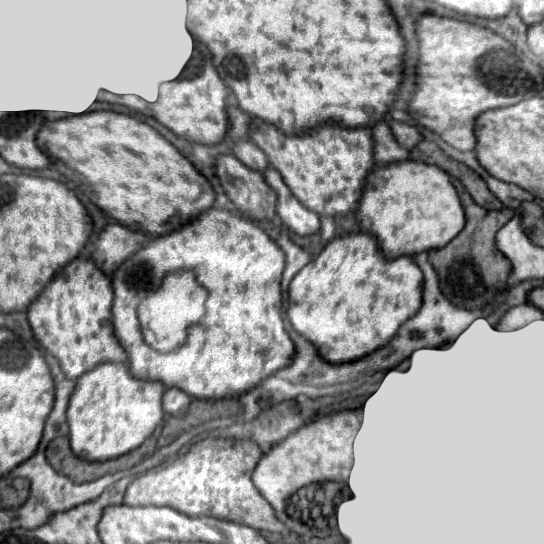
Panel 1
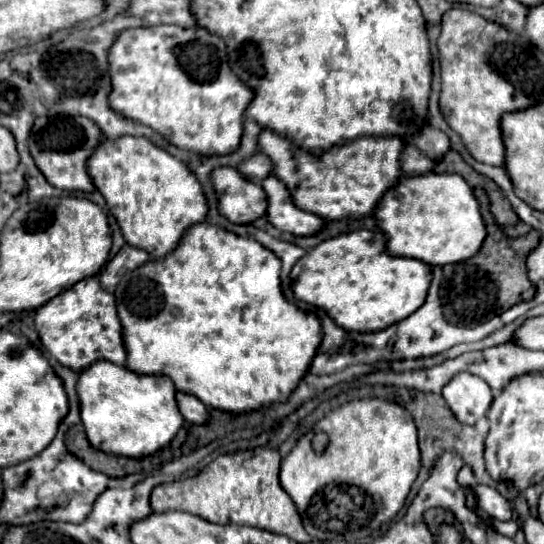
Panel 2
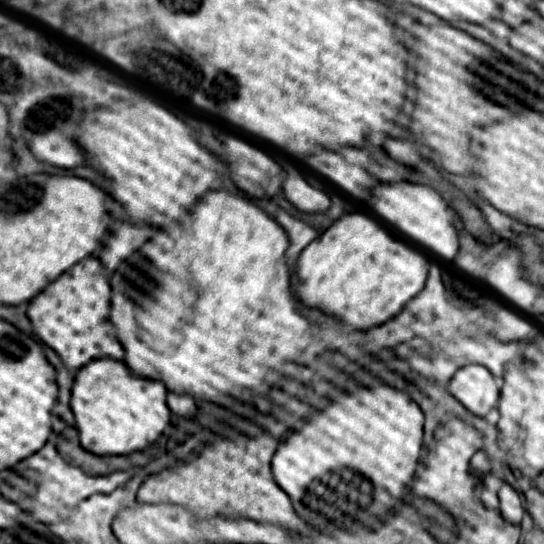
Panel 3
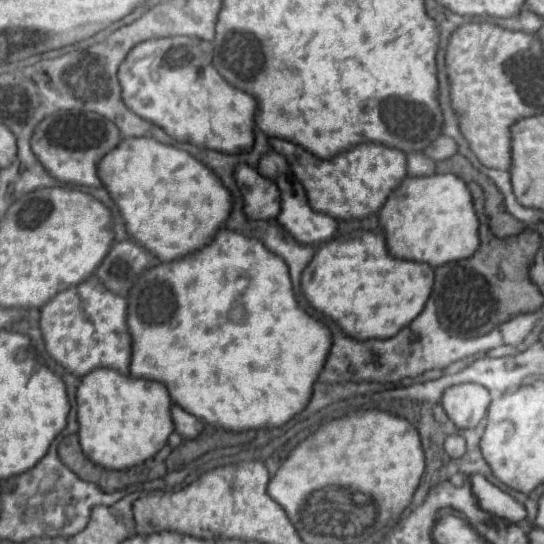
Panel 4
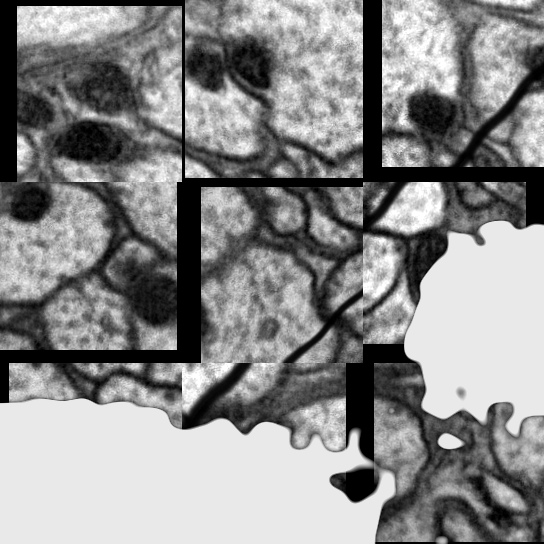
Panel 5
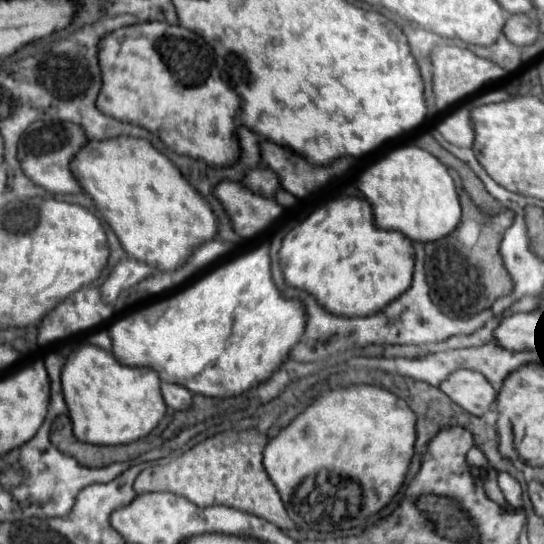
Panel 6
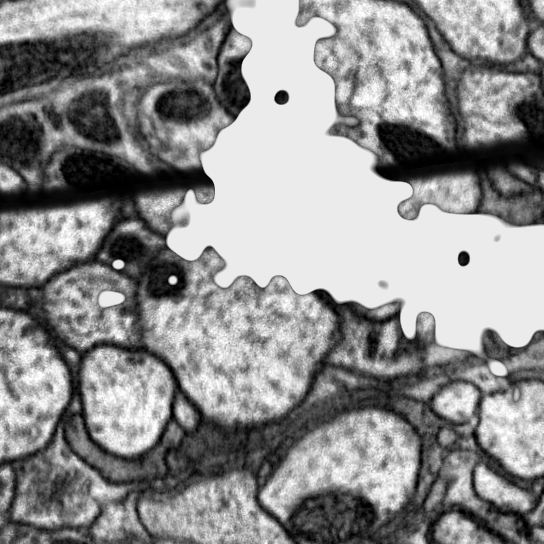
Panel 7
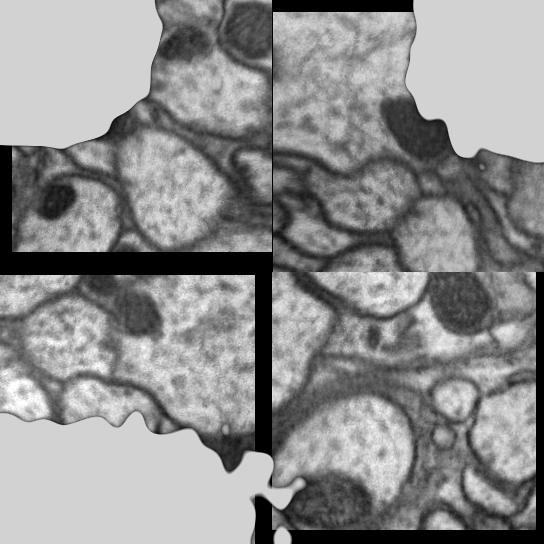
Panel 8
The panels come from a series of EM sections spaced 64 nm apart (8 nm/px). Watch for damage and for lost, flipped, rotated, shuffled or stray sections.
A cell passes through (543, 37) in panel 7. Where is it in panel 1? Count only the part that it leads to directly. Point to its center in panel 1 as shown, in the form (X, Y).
(535, 6)

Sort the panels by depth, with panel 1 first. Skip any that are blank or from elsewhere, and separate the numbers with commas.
1, 3, 6, 2, 5, 4, 8, 7

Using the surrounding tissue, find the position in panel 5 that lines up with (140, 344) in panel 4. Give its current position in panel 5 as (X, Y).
(149, 345)

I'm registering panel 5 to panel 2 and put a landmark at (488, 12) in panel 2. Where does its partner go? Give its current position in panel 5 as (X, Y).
(521, 15)

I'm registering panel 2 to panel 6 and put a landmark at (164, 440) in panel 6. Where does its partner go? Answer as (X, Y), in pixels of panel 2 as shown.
(181, 452)

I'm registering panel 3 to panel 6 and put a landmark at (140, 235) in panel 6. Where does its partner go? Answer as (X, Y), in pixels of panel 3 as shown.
(148, 197)

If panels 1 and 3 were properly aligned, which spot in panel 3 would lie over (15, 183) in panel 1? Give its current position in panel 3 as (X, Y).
(41, 184)

